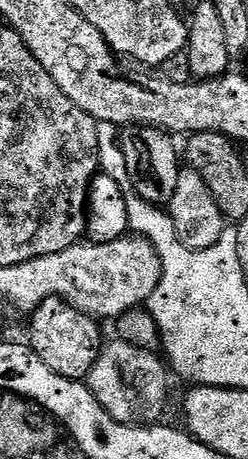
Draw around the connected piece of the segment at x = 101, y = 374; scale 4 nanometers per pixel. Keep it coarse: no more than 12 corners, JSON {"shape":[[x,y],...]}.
{"shape":[[117,341],[85,376],[119,423],[158,420],[167,399],[164,360]]}

